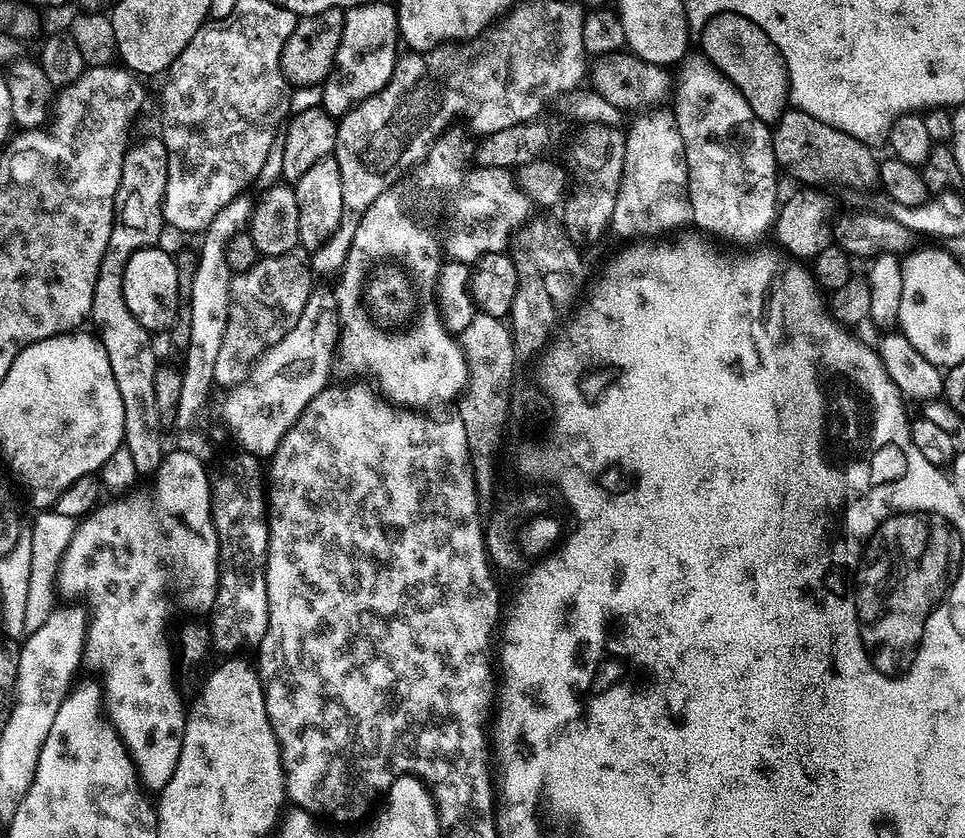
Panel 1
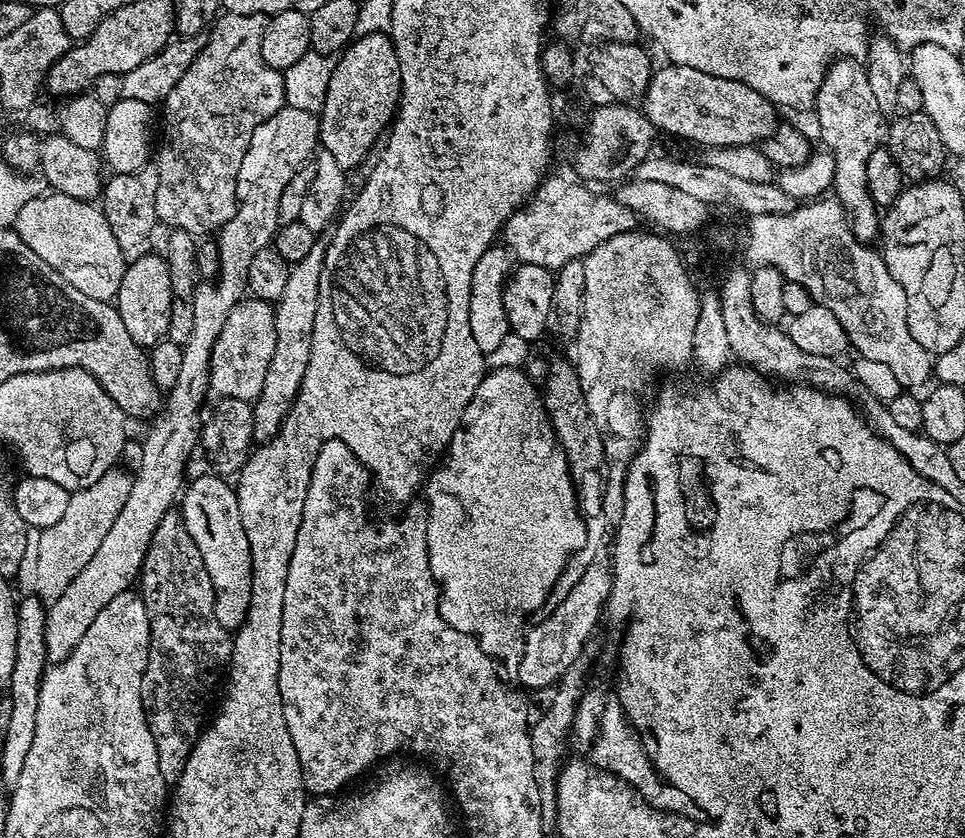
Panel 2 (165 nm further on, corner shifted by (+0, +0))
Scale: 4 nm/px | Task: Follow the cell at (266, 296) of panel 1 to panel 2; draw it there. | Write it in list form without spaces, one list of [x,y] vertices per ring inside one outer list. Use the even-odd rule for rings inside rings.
[[[245,298],[234,306],[234,310],[230,310],[230,318],[226,318],[228,332],[238,332],[238,340],[246,340],[246,344],[250,342],[252,348],[248,348],[244,354],[242,352],[234,352],[232,360],[228,364],[224,364],[220,368],[220,374],[213,374],[210,381],[210,388],[213,393],[217,392],[217,397],[226,399],[242,399],[249,402],[255,401],[262,390],[262,382],[266,382],[266,370],[270,370],[270,358],[274,358],[274,346],[276,345],[276,309],[269,301],[258,300],[255,298]]]

